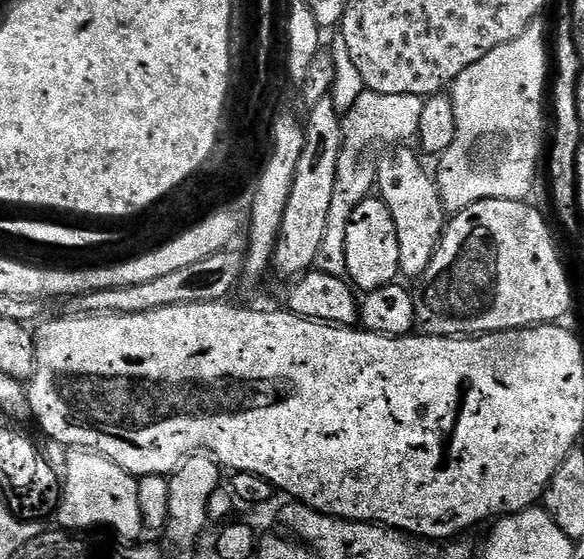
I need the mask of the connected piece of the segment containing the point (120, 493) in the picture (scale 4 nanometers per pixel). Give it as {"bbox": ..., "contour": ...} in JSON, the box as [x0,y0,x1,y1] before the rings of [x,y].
{"bbox":[56,449,144,542],"contour":[[[74,449],[73,451],[67,452],[70,453],[66,457],[66,477],[64,473],[64,484],[60,489],[60,504],[56,510],[56,518],[62,525],[66,525],[67,530],[74,531],[77,525],[96,525],[99,527],[104,527],[106,525],[117,526],[118,529],[122,530],[127,537],[130,537],[133,542],[137,542],[135,533],[144,533],[144,526],[142,523],[142,516],[140,515],[140,499],[138,498],[138,481],[129,473],[124,471],[116,463],[112,463],[108,460],[107,457],[101,457],[98,453],[92,453],[89,449]]]}

